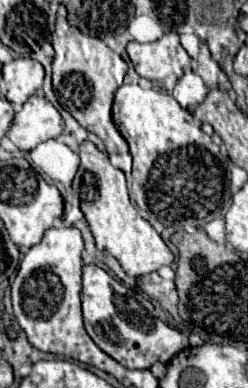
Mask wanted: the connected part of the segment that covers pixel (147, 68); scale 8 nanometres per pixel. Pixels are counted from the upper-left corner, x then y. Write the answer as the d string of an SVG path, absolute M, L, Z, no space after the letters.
M175 31L165 33L159 41L153 43L137 43L131 41L127 45L129 59L135 71L149 79L161 91L173 91L177 79L189 69L191 57L179 43L179 35Z

